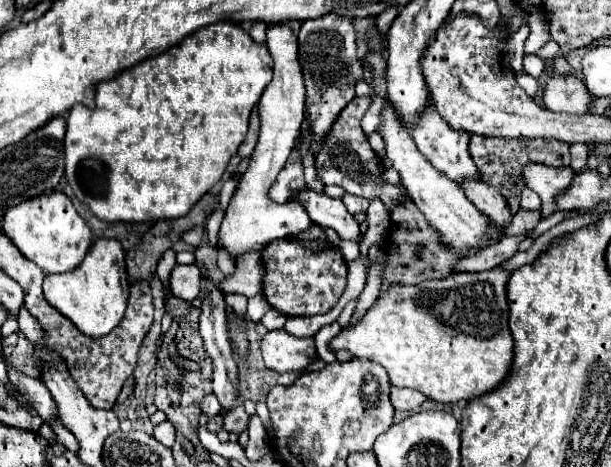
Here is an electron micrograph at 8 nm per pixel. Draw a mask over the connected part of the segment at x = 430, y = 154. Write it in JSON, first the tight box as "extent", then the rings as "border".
{"extent":[413,98,479,182],"border":[[[429,98],[429,104],[425,106],[425,110],[419,114],[417,124],[413,128],[413,140],[419,148],[419,152],[437,168],[443,170],[443,174],[447,174],[453,182],[461,182],[463,178],[479,178],[477,166],[469,156],[467,144],[469,144],[469,134],[465,130],[453,130],[447,122],[443,122],[443,118],[439,116],[439,112],[433,106],[433,100]]]}

